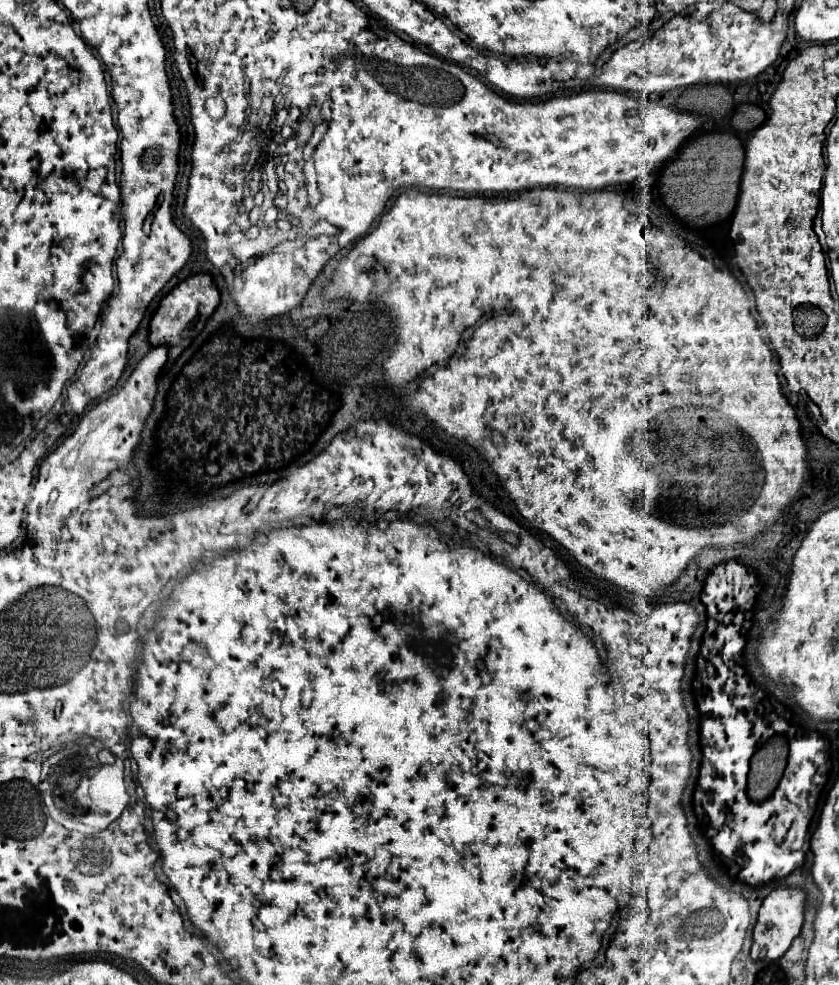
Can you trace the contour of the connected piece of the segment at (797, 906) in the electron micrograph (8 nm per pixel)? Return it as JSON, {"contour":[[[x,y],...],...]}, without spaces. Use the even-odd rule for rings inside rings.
{"contour":[[[778,888],[766,896],[758,922],[754,926],[754,944],[752,944],[752,960],[760,960],[760,954],[766,952],[766,960],[778,960],[784,956],[784,952],[790,948],[792,940],[800,934],[802,920],[804,920],[804,900],[806,894],[796,888]]]}

